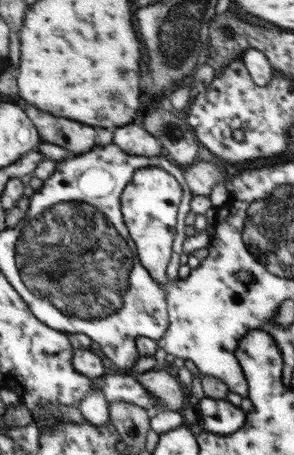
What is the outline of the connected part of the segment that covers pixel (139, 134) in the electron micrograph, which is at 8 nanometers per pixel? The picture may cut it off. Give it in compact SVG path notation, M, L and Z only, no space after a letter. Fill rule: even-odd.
M129 124L129 126L117 128L112 142L123 152L132 155L146 157L162 155L162 148L158 145L156 138L138 125Z

